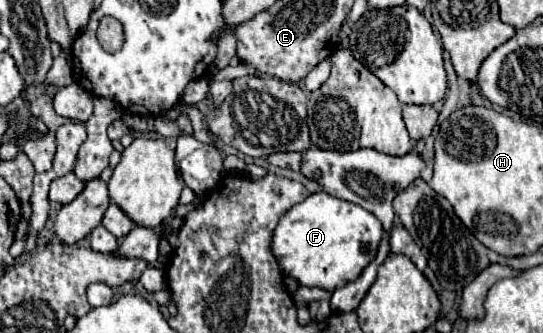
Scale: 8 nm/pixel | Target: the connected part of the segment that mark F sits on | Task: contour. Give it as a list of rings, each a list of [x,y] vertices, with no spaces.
[[[321,191],[309,195],[279,219],[273,231],[273,255],[281,269],[301,285],[335,291],[355,281],[373,261],[381,237],[383,227],[373,213]]]

